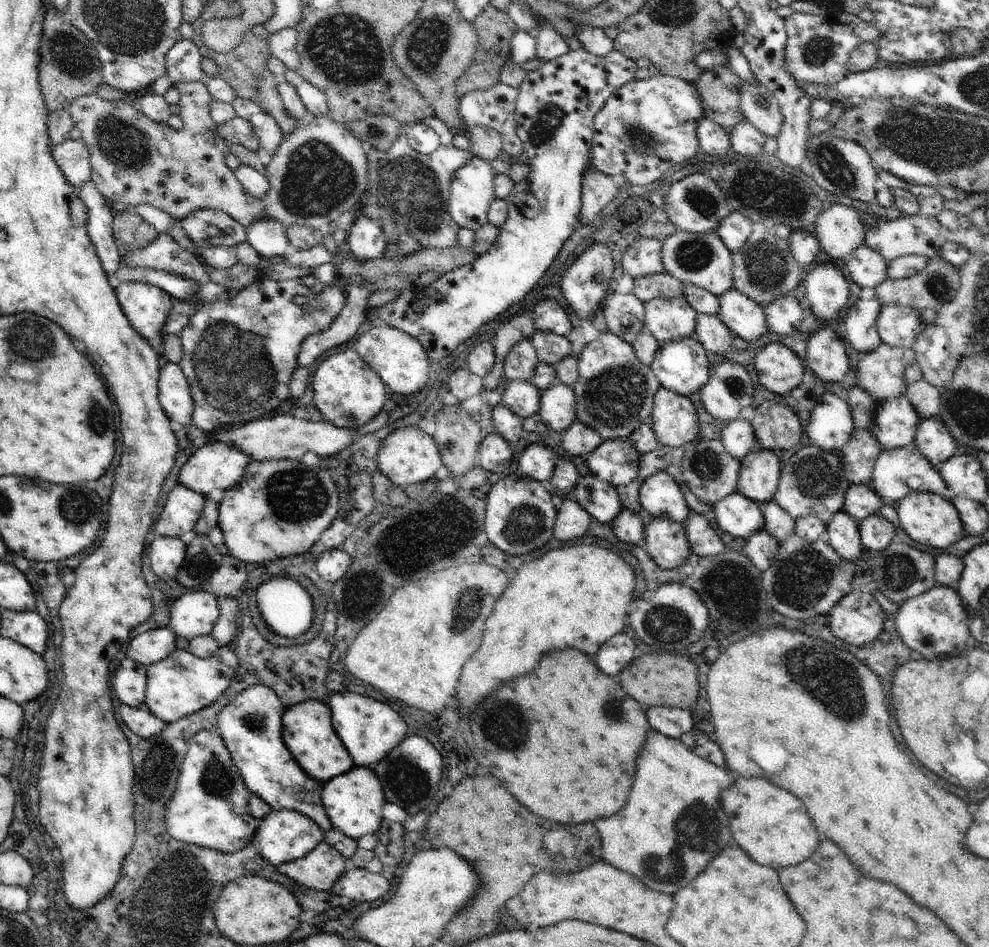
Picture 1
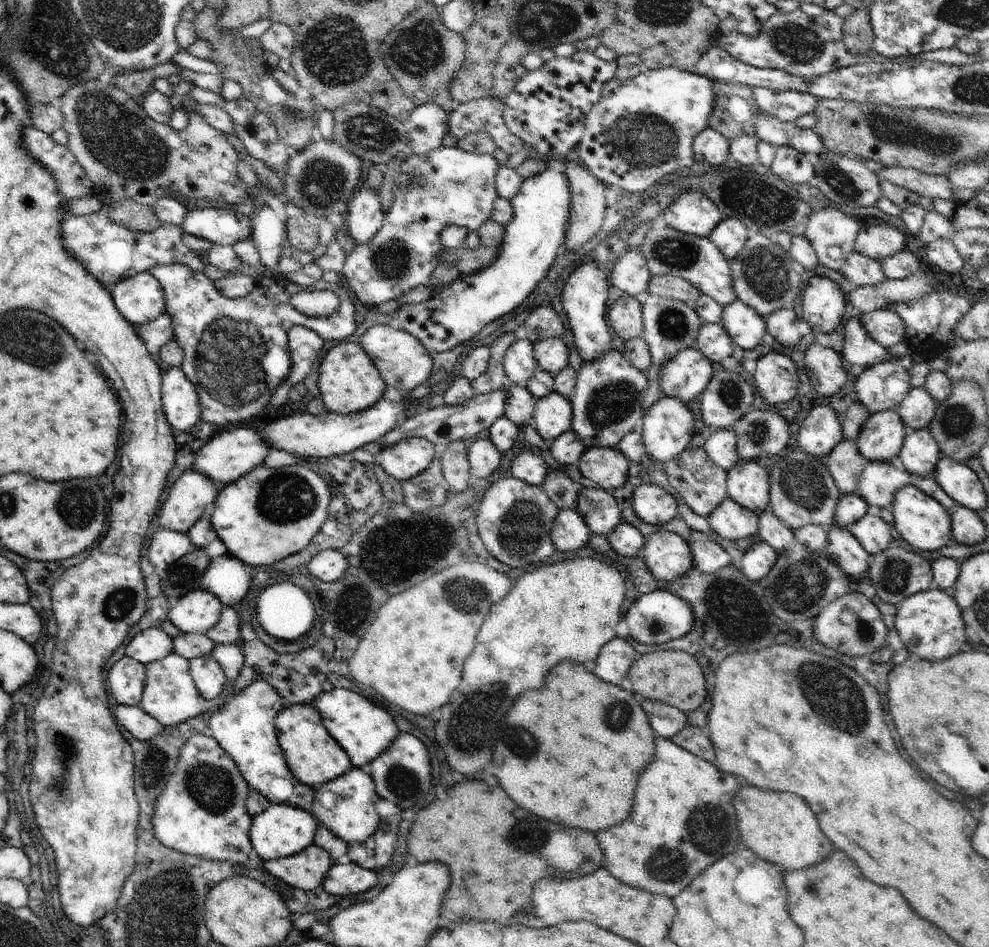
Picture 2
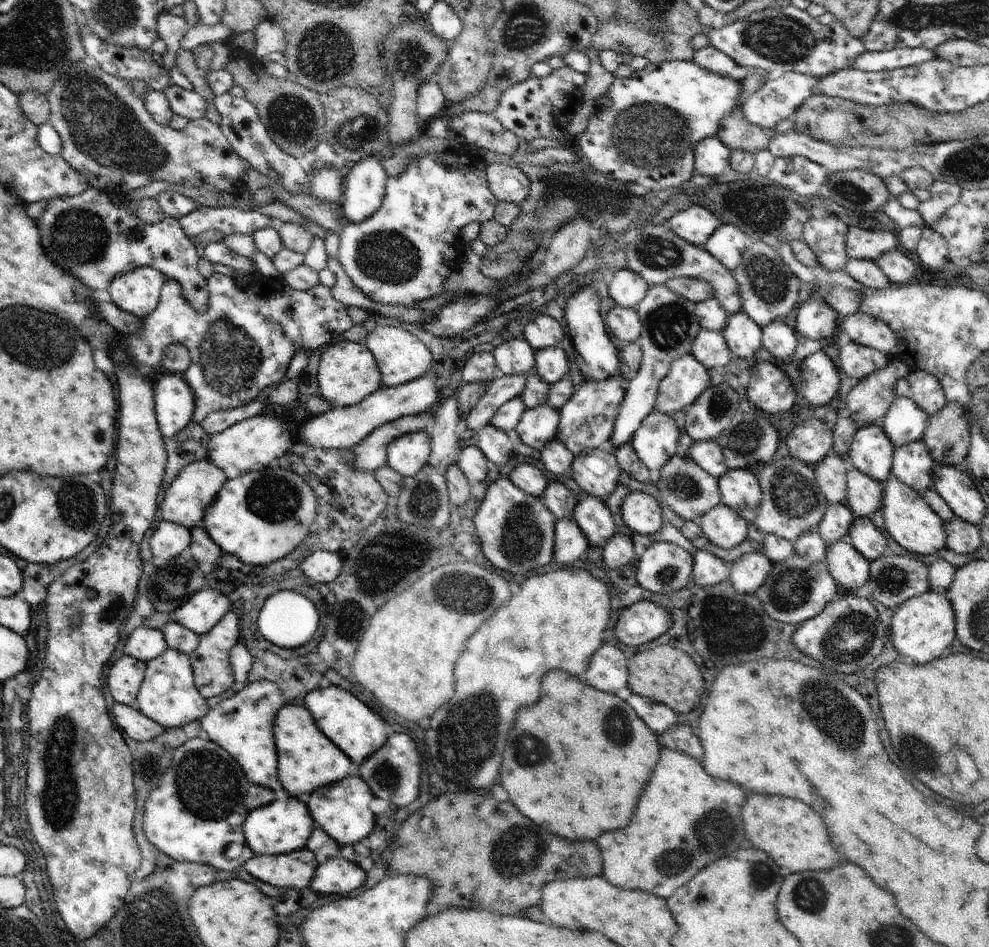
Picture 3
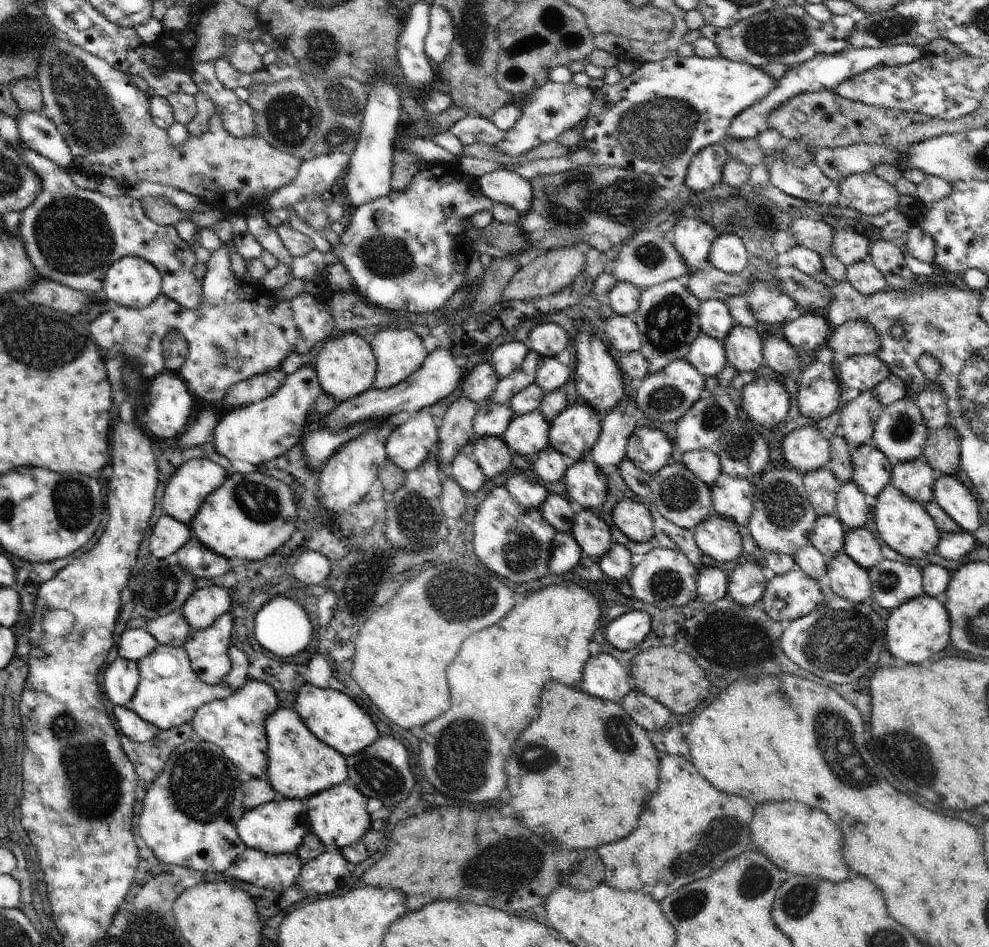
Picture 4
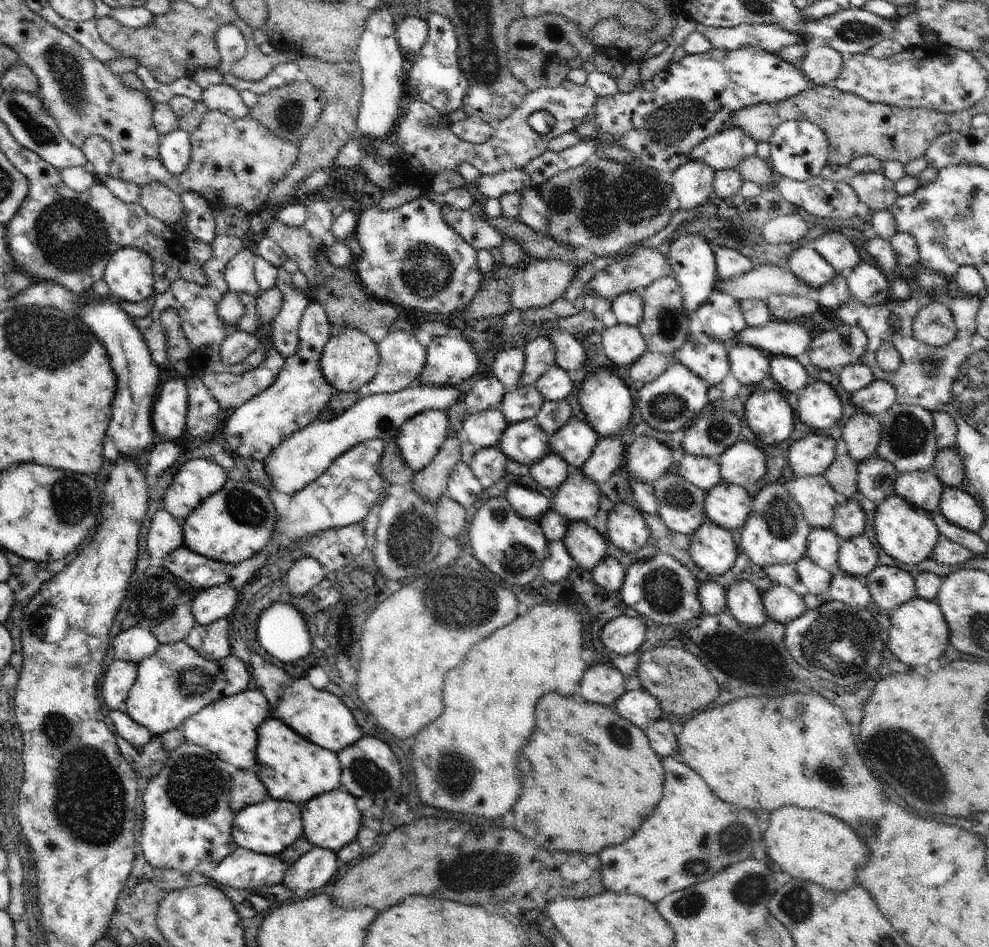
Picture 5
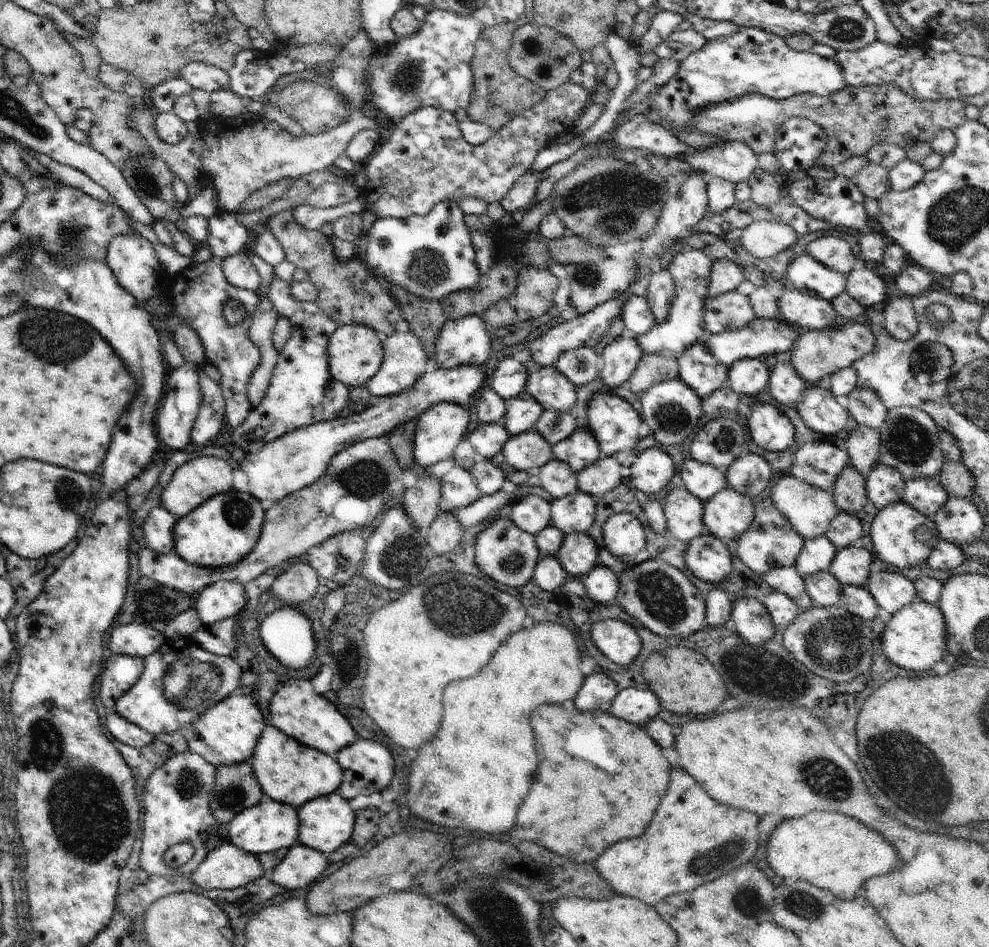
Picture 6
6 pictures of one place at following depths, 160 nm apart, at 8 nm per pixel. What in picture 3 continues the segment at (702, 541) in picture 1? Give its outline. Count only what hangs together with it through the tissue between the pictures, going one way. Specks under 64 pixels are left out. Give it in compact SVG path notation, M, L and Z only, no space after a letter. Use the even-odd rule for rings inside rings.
M696 549L693 555L693 572L691 580L698 583L701 587L712 586L718 582L727 580L732 570L730 562L717 557L708 549Z

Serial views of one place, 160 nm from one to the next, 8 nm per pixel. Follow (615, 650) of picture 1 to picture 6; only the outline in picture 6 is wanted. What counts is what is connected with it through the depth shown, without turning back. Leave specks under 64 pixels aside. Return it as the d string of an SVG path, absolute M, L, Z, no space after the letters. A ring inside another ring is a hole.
M594 672L582 682L574 704L582 712L607 709L619 692L618 684L610 676L604 672Z

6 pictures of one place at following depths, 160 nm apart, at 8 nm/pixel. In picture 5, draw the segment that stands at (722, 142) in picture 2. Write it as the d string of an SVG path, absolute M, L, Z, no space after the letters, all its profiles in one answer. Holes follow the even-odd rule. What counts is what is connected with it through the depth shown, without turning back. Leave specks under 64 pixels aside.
M689 160L678 166L676 172L667 178L679 200L678 210L693 210L706 204L713 195L716 174L700 160Z

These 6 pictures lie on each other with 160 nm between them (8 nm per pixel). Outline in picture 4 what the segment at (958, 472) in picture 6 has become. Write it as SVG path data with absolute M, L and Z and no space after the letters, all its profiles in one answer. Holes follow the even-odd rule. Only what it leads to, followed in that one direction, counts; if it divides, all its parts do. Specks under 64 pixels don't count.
M952 424L929 433L921 458L938 474L955 475L960 470L961 438Z

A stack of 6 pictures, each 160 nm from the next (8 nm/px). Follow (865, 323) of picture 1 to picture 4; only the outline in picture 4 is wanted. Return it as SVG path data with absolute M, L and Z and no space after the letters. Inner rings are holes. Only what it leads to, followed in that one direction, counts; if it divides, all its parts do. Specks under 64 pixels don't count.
M877 354L847 356L837 367L842 386L861 391L873 389L891 373Z

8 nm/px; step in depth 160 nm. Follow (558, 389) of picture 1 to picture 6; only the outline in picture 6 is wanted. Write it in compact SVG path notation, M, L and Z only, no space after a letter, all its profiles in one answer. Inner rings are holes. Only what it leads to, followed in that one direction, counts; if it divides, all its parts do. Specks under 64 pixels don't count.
M535 429L508 438L500 459L519 471L535 472L552 456L551 445Z

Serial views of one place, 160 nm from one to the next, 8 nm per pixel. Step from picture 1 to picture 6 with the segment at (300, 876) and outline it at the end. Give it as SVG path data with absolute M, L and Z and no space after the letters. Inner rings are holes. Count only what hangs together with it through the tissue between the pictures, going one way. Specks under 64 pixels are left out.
M220 843L208 852L194 872L184 874L184 878L204 890L235 890L266 874L256 855L234 844Z

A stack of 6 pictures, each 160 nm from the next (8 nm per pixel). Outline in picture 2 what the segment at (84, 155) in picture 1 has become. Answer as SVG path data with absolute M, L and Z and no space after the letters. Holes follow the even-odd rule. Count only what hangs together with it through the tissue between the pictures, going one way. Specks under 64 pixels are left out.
M34 126L25 129L23 143L37 161L51 170L64 199L92 194L93 182L67 145L56 144L51 135Z

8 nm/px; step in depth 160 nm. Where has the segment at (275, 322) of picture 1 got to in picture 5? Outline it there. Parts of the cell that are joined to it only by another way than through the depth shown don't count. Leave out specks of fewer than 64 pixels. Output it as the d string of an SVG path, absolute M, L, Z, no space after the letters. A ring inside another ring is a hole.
M217 235L212 241L211 257L203 264L203 269L208 276L208 284L200 285L191 283L184 279L176 279L175 283L163 293L153 294L153 305L149 313L143 317L132 317L136 328L143 334L144 340L147 342L152 360L159 368L167 368L167 340L166 330L164 326L167 325L166 315L172 311L176 312L180 318L180 326L182 332L189 340L192 354L187 358L186 362L192 370L192 377L204 376L218 373L232 373L241 375L248 371L258 368L264 359L267 357L268 351L273 348L271 341L271 334L273 332L273 325L266 323L265 327L261 326L261 320L257 315L257 298L250 293L238 293L238 298L246 307L246 312L243 315L240 323L234 327L224 326L220 318L216 314L216 306L218 302L224 298L224 294L229 291L228 283L225 279L225 270L228 261L236 256L236 253L244 247L244 242L236 237L229 237L228 235ZM236 331L244 331L252 335L260 335L261 333L270 333L270 337L262 337L258 346L254 350L250 350L250 356L238 360L227 360L221 356L221 346L228 335Z

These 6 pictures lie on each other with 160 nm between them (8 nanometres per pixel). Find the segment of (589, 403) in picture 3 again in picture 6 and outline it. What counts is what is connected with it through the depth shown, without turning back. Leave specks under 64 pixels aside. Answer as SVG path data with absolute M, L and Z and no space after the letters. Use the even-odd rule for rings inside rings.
M587 427L578 428L571 436L552 447L557 460L567 463L576 473L600 460L599 443Z

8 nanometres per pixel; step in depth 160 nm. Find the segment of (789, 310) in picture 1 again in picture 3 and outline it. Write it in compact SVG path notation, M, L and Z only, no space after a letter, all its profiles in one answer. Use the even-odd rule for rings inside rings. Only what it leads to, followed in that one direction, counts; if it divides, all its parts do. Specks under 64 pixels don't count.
M776 319L763 328L762 347L782 362L792 361L799 345L795 331L784 322L784 319Z

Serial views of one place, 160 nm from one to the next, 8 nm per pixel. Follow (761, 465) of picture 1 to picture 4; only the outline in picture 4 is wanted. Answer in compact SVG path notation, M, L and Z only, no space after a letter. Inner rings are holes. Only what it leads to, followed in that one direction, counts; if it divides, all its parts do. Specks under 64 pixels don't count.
M722 473L710 487L712 512L746 525L753 509L754 486L745 478Z

